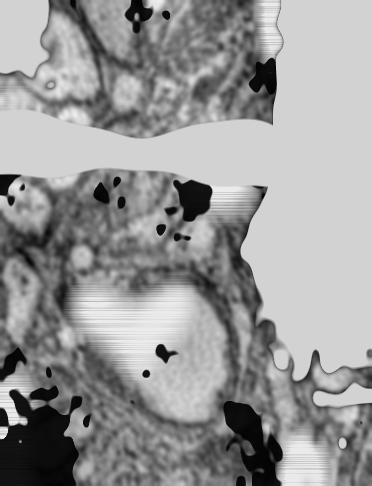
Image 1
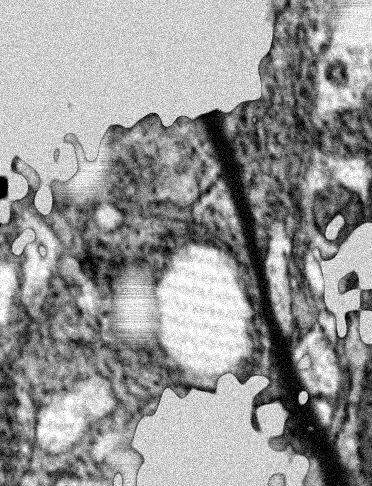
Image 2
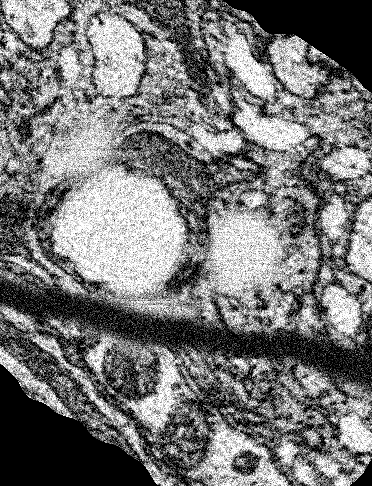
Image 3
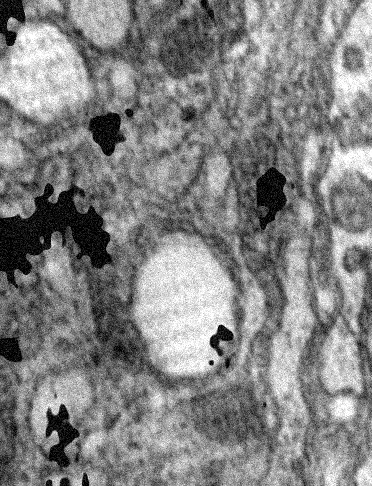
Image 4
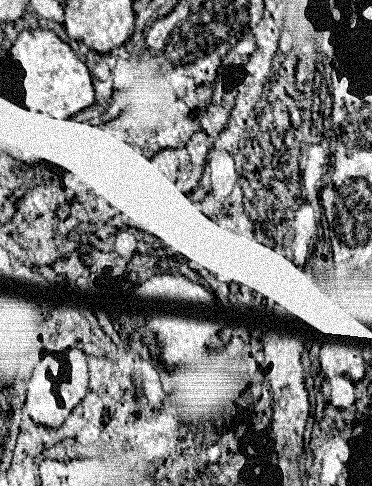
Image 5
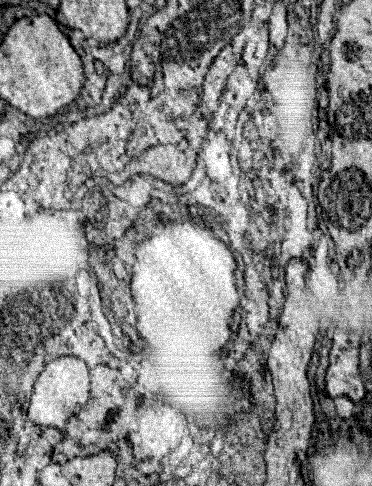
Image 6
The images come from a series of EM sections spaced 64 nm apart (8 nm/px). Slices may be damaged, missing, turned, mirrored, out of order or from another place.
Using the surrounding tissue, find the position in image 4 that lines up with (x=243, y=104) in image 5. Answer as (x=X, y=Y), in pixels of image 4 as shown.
(x=237, y=102)

